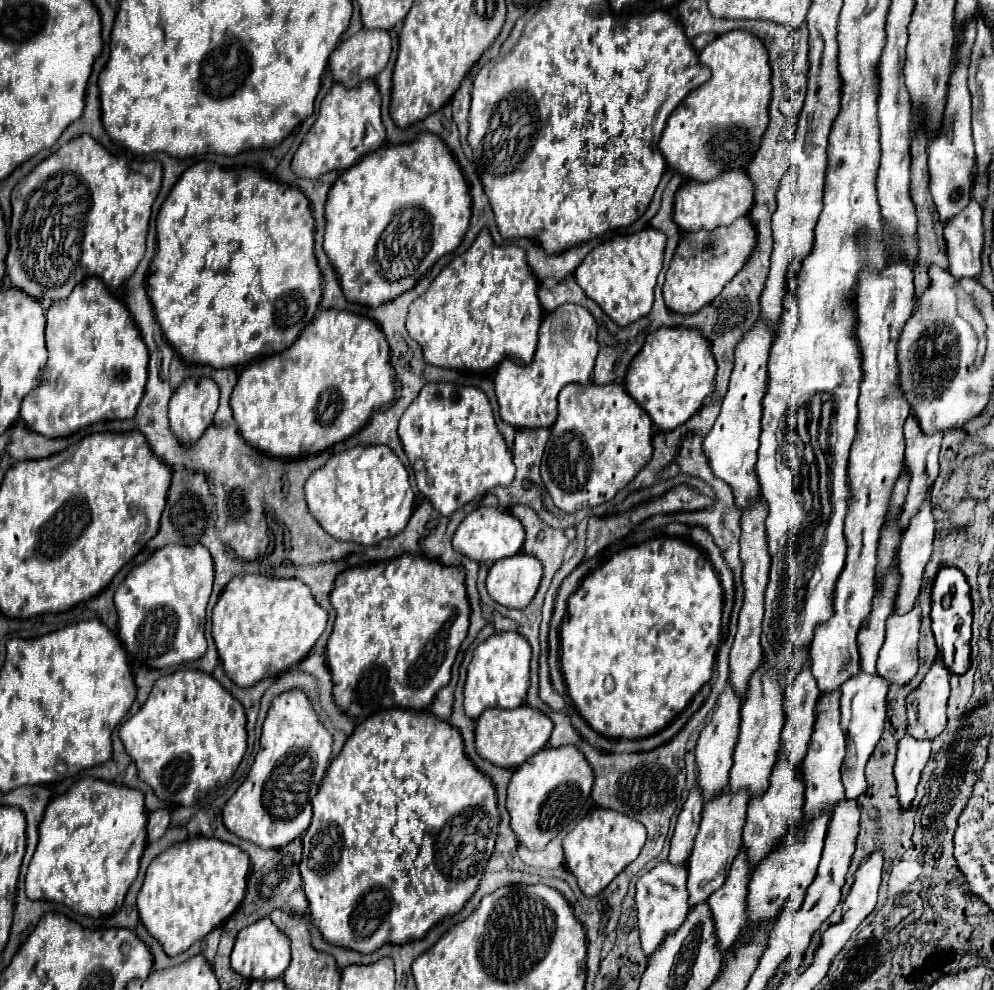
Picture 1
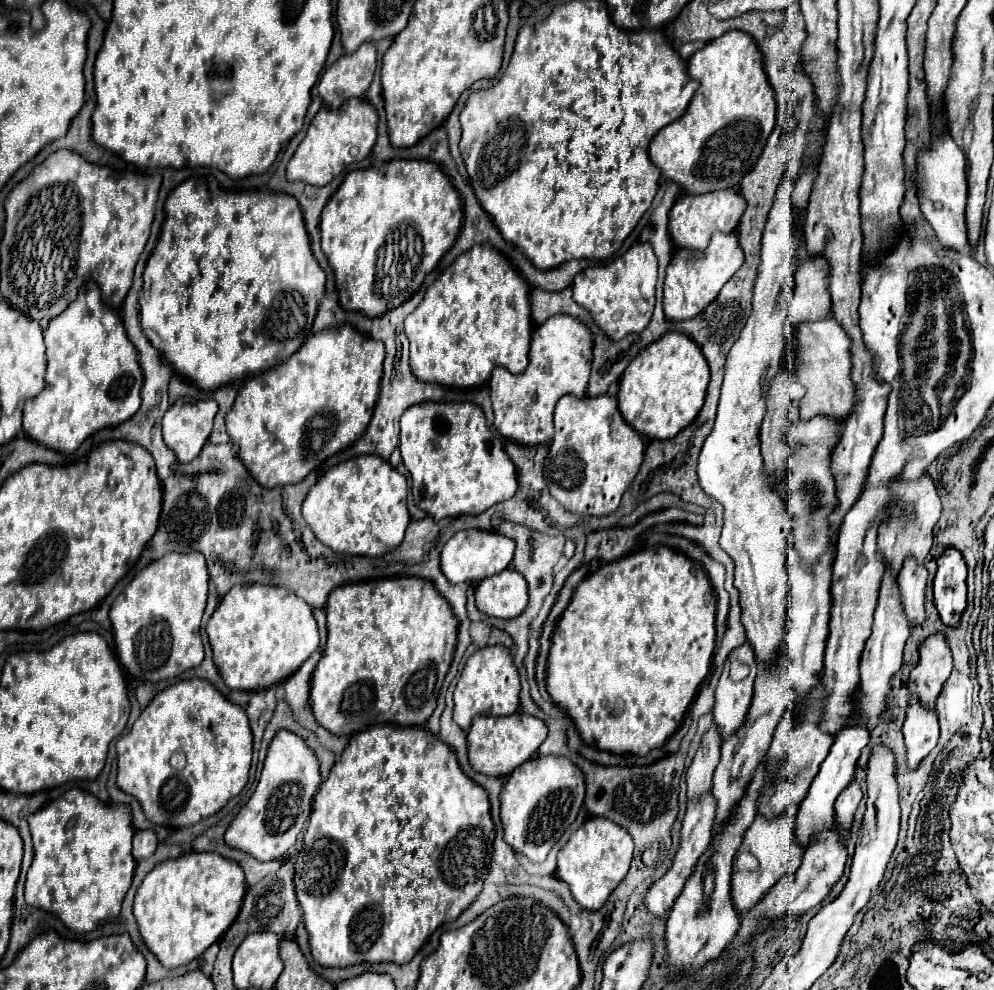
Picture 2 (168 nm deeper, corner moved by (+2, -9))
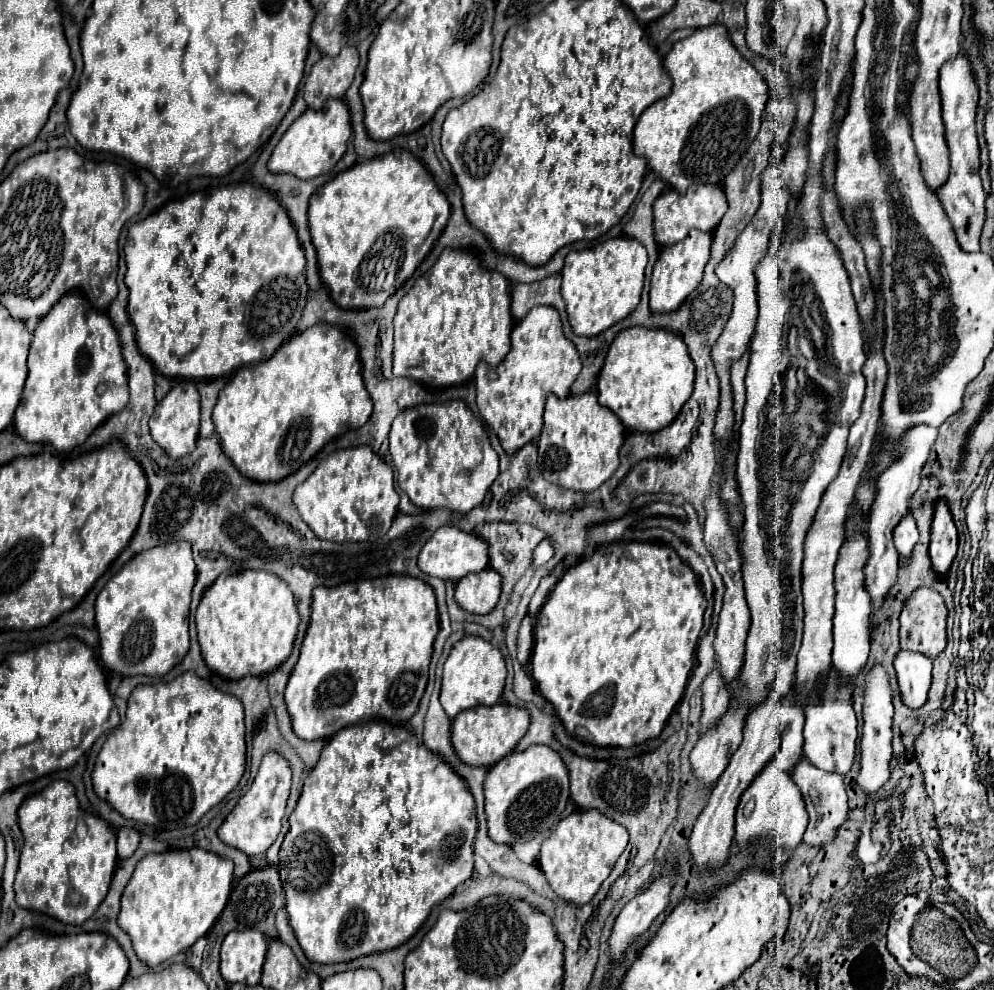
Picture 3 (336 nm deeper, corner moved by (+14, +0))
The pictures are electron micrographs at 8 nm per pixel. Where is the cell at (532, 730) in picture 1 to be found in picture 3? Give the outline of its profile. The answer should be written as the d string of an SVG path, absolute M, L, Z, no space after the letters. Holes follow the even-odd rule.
M496 703L492 707L472 707L452 721L452 747L456 755L470 765L494 765L498 759L502 759L506 753L512 753L518 741L526 735L530 727L530 713L522 707L514 707L508 703Z

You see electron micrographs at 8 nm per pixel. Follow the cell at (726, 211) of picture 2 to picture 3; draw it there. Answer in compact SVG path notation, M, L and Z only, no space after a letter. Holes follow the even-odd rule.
M694 185L688 187L688 191L682 195L674 189L664 191L656 201L654 201L654 235L660 245L672 245L678 243L686 237L688 229L698 229L698 231L714 231L726 213L726 195L718 185Z

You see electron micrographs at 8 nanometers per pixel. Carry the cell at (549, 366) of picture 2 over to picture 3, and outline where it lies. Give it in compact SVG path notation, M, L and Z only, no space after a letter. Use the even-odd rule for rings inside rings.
M542 305L542 307L534 307L534 311L530 311L522 321L516 323L516 327L512 331L512 349L510 349L508 357L494 369L496 379L490 379L488 371L490 371L490 365L481 362L474 373L474 383L476 383L476 393L478 393L478 397L476 397L478 411L480 411L480 417L484 419L484 423L498 435L504 451L514 453L520 447L524 447L526 443L532 443L538 439L538 435L542 431L542 413L544 413L546 395L556 393L562 399L568 397L570 385L574 383L574 379L580 373L580 357L578 357L574 343L568 341L562 331L560 313L554 307Z

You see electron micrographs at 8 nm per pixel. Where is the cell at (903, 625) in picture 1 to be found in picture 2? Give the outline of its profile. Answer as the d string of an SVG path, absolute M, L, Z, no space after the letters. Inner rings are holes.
M906 560L906 564L902 566L902 572L898 572L898 584L900 584L902 598L904 598L904 610L912 626L922 624L926 618L924 614L926 576L928 576L926 566L914 560Z

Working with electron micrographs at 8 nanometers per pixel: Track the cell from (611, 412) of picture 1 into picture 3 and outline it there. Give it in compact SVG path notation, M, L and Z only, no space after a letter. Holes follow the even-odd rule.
M550 393L544 409L544 429L538 437L540 475L562 489L578 493L596 491L620 465L624 433L626 429L622 421L608 407L598 403L596 393L568 395L566 399Z

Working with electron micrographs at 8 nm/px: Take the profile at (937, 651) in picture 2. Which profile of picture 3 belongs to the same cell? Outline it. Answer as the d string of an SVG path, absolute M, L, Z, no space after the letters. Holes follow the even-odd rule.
M920 589L906 601L900 615L900 649L918 651L930 661L946 649L946 605L938 591Z

